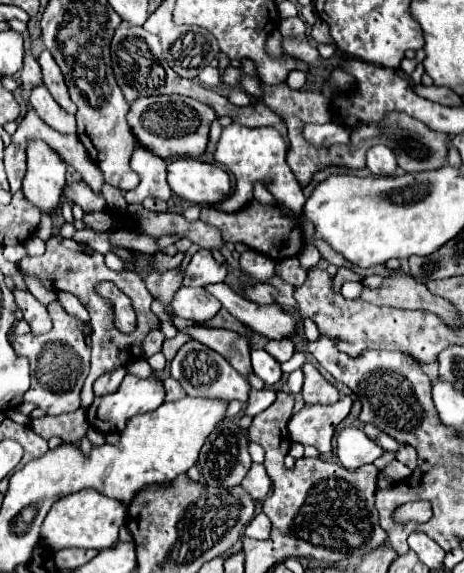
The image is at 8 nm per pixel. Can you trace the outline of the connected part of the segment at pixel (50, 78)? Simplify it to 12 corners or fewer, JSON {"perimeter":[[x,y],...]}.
{"perimeter":[[48,51],[38,57],[44,85],[64,111],[76,113],[60,67]]}

